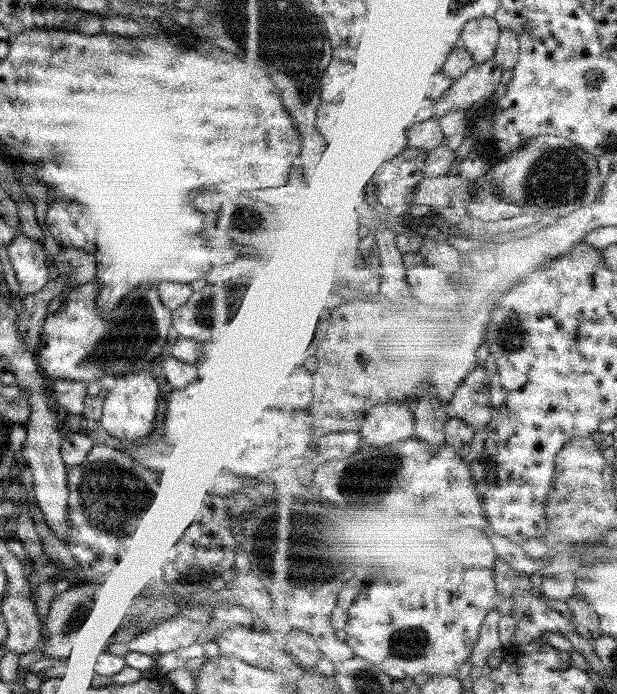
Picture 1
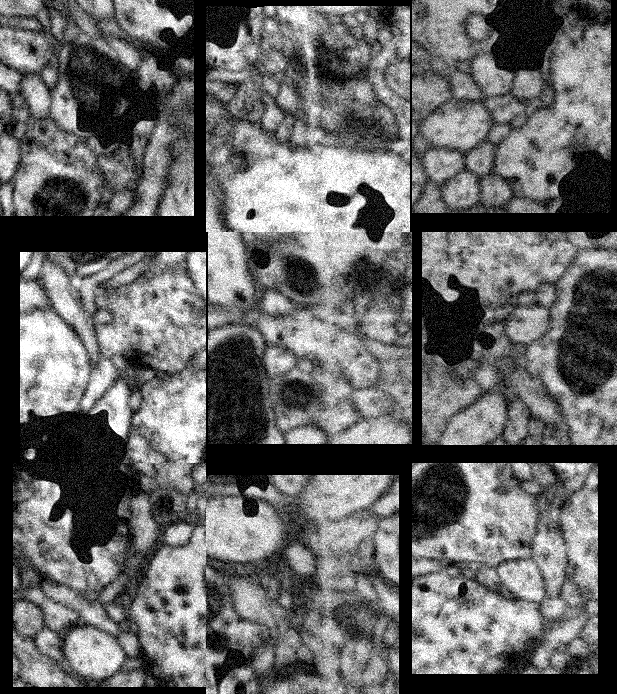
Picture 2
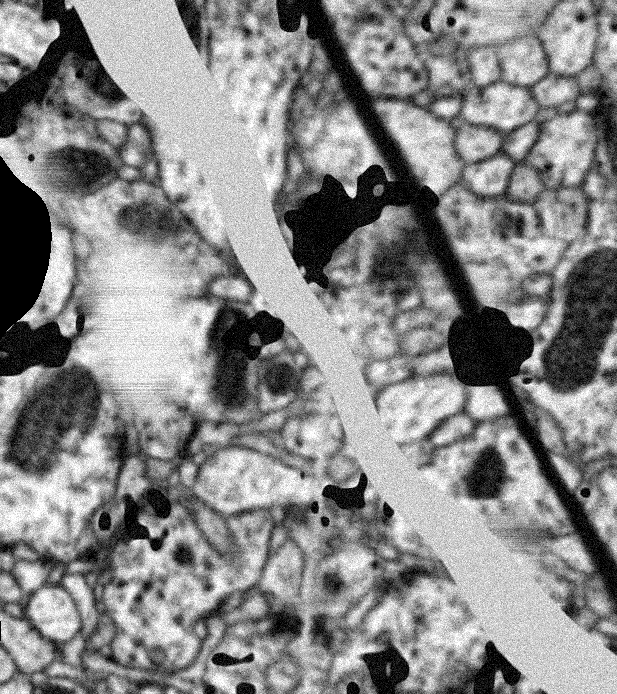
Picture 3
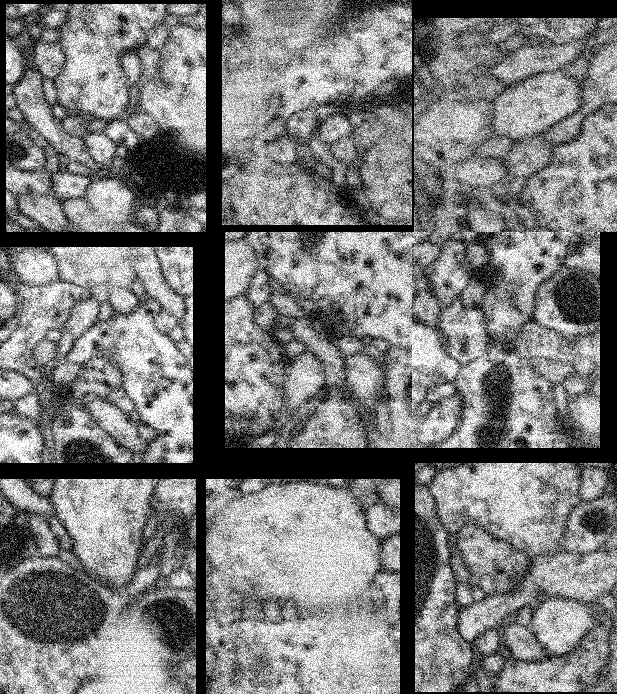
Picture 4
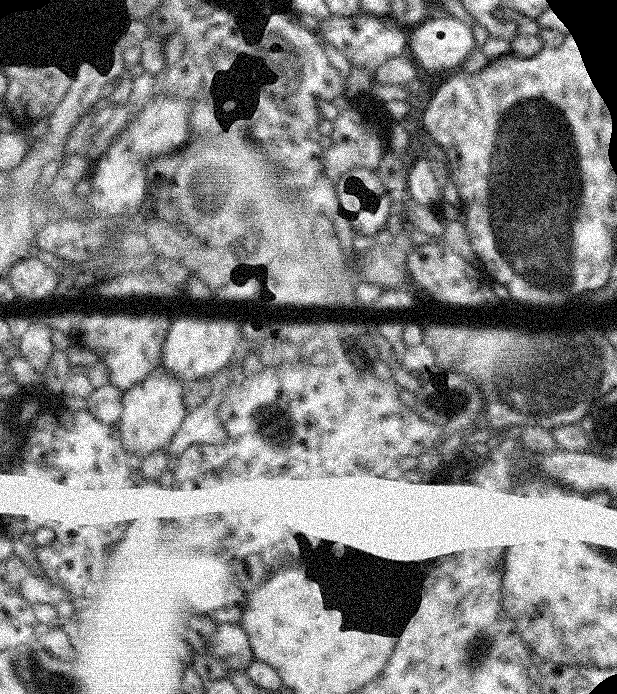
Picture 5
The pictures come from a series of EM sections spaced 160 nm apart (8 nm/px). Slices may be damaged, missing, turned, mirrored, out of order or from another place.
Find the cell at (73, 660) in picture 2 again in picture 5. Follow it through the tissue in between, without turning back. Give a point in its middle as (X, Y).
(437, 45)

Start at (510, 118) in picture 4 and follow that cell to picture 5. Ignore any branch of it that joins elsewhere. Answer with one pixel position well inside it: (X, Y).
(204, 336)

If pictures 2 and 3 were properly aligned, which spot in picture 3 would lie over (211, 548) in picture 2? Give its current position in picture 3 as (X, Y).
(211, 494)

